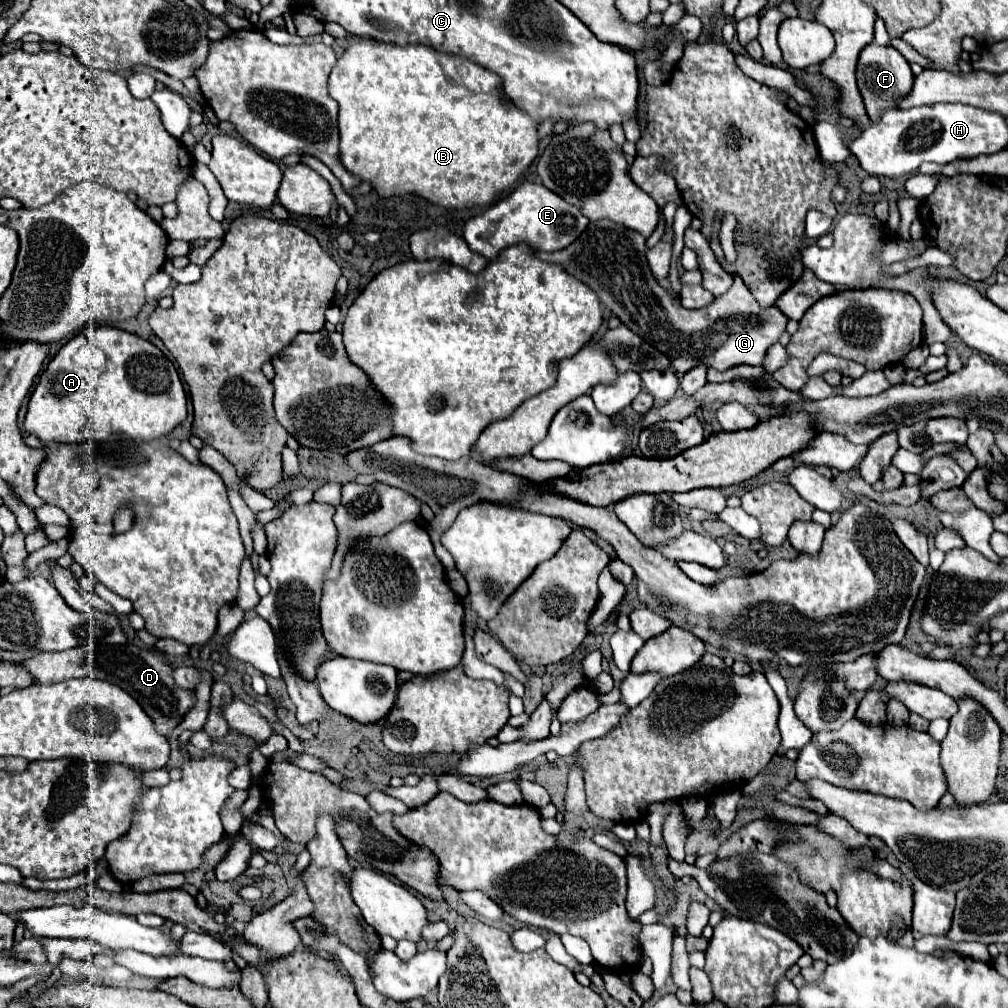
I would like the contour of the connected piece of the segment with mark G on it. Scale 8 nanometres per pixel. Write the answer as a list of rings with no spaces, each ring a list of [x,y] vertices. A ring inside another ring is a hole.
[[[610,220],[590,222],[584,234],[568,248],[550,254],[536,252],[536,258],[560,264],[568,274],[590,286],[624,326],[640,334],[644,342],[652,342],[656,350],[664,350],[672,358],[672,368],[680,374],[698,364],[720,372],[740,364],[760,366],[766,350],[786,330],[788,318],[776,306],[760,308],[738,274],[734,274],[732,288],[710,306],[700,310],[682,308],[678,296],[656,282],[646,260],[646,238]]]

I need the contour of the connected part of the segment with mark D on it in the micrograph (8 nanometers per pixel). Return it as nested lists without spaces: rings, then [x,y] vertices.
[[[134,644],[126,646],[80,646],[66,652],[40,652],[38,656],[22,662],[36,682],[52,684],[62,682],[68,678],[98,678],[108,680],[110,684],[120,686],[126,690],[132,698],[138,700],[138,704],[144,708],[144,712],[154,720],[156,730],[164,736],[168,736],[180,722],[182,716],[194,706],[196,696],[190,690],[180,690],[172,682],[172,668],[154,652],[142,650]]]

